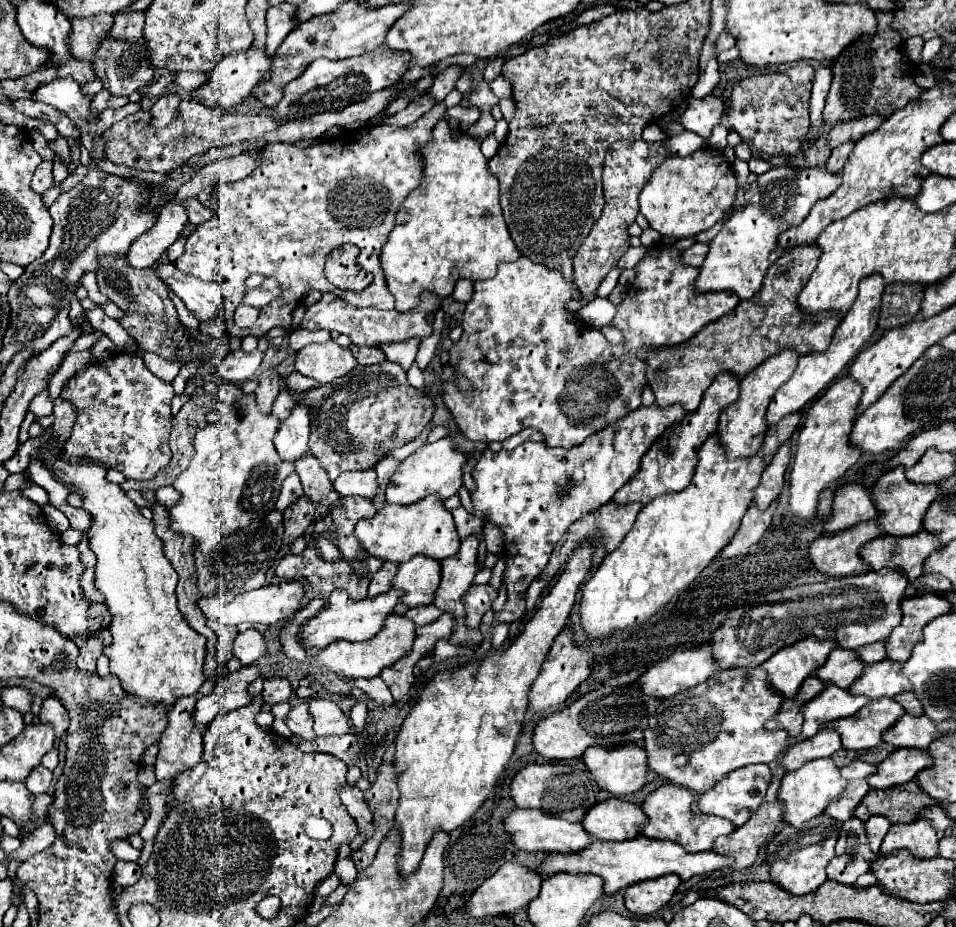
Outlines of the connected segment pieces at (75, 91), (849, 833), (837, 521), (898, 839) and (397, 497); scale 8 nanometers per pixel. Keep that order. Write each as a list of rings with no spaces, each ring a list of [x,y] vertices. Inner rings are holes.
[[[72,78],[66,80],[54,80],[48,86],[40,86],[34,92],[34,100],[40,100],[44,104],[50,104],[58,110],[64,110],[64,114],[72,120],[74,126],[82,132],[82,144],[92,152],[92,134],[104,134],[110,124],[134,114],[140,110],[140,104],[128,102],[126,106],[118,110],[104,110],[96,122],[96,118],[90,112],[90,98],[80,92],[80,84],[74,82]]]
[[[856,818],[846,820],[836,842],[836,856],[826,866],[828,878],[852,886],[858,876],[870,872],[872,860],[876,860],[876,854],[868,846],[864,822]]]
[[[842,484],[834,490],[832,512],[824,524],[824,532],[834,534],[874,518],[878,518],[878,510],[870,498],[870,492],[860,484]]]
[[[916,820],[914,824],[892,824],[886,838],[882,840],[880,852],[892,854],[900,848],[910,850],[916,858],[936,858],[938,856],[938,836],[936,830],[926,820]]]
[[[440,438],[432,444],[422,446],[414,454],[410,454],[394,472],[386,486],[386,502],[390,504],[414,504],[430,494],[438,494],[442,500],[454,496],[462,486],[462,468],[468,462],[468,456],[458,450],[458,446],[450,438]]]

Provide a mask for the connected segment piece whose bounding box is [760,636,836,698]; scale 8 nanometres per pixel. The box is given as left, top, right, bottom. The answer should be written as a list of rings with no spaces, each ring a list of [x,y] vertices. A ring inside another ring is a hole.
[[[810,636],[782,648],[770,660],[760,664],[760,668],[768,674],[770,686],[778,694],[784,698],[794,698],[800,684],[826,662],[834,646],[834,640],[818,640]]]

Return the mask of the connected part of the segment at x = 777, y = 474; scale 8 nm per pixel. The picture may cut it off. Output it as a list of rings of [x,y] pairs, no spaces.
[[[790,440],[786,444],[782,444],[782,448],[778,448],[778,452],[774,454],[774,460],[768,464],[768,468],[762,474],[760,486],[754,492],[754,504],[760,510],[766,510],[770,506],[772,500],[778,498],[782,486],[784,486],[784,474],[790,462],[792,450],[790,450]]]

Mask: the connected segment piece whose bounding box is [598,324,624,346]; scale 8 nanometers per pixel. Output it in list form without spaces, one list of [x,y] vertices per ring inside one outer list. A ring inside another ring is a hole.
[[[606,324],[606,326],[600,326],[598,328],[604,336],[606,336],[606,340],[610,342],[610,344],[622,344],[624,342],[624,336],[622,336],[622,332],[618,332],[618,328],[614,328],[612,324]]]

